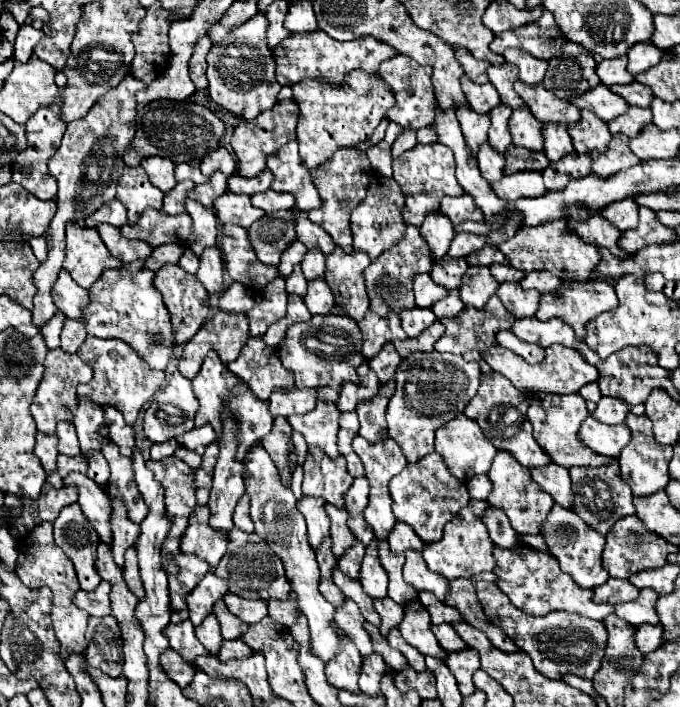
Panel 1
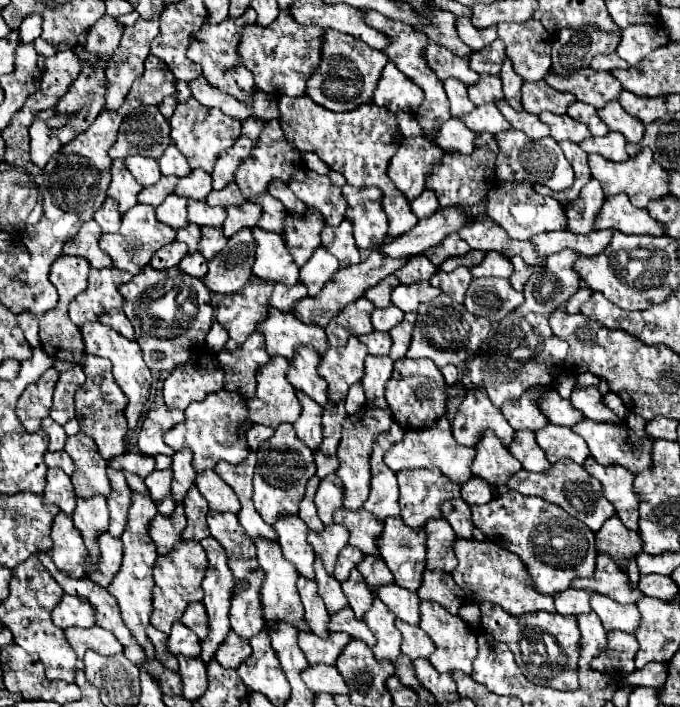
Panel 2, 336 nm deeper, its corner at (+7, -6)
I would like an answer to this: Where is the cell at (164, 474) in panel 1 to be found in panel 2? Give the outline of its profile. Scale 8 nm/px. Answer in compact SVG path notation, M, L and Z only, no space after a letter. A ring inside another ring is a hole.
M164 469L164 471L152 471L146 479L144 479L152 501L156 503L158 511L162 515L172 515L174 511L174 501L170 497L170 483L172 483L172 469Z

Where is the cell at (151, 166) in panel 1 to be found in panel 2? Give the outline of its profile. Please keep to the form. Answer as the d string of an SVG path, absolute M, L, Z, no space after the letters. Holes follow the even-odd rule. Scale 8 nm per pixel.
M134 155L134 157L124 159L124 163L126 163L128 171L134 175L134 179L136 179L140 185L144 185L144 187L158 183L158 179L162 177L156 159L148 159L148 157Z

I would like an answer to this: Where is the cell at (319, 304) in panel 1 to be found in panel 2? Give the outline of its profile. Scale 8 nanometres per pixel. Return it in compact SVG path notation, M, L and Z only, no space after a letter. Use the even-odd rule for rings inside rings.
M318 247L318 251L300 269L300 281L306 285L308 295L318 295L318 291L328 283L328 279L338 269L340 265L336 263L336 257L328 253L326 247Z

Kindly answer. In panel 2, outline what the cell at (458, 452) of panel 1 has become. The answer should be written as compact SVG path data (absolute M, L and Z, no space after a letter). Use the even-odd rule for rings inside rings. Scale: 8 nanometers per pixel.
M440 417L432 427L424 429L424 431L406 431L404 439L400 443L394 443L386 455L384 455L384 463L394 471L402 471L402 469L418 469L418 467L436 467L440 469L448 479L452 479L454 483L462 485L470 479L470 465L474 459L474 449L472 447L464 447L460 443L456 443L456 439L452 437L452 429L448 419Z

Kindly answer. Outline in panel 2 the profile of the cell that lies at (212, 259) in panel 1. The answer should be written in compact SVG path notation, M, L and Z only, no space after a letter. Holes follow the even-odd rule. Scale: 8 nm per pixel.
M190 223L188 227L178 229L176 231L176 241L184 241L188 245L188 251L196 251L198 243L200 243L200 227Z

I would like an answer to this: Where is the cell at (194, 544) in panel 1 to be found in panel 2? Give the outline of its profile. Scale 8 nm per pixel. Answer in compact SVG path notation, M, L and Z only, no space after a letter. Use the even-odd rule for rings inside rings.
M176 503L176 509L170 517L158 513L152 519L152 523L148 523L148 533L152 541L156 543L158 555L166 555L168 551L172 551L174 545L182 541L180 533L184 531L184 527L186 527L186 517L184 517L182 503Z

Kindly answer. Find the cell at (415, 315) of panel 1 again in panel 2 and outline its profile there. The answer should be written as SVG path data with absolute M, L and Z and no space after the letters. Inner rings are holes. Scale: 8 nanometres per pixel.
M394 305L372 311L372 325L376 331L390 331L396 323L402 323L402 319L404 319L404 313Z

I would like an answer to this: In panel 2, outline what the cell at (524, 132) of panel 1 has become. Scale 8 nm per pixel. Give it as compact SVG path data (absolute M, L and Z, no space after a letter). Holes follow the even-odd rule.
M486 103L486 105L476 107L472 113L464 115L462 123L470 131L488 131L492 135L496 135L498 131L510 129L510 123L504 119L504 115L498 111L498 107L494 103Z

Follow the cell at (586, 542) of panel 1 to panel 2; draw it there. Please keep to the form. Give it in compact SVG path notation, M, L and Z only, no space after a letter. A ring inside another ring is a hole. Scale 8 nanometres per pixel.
M506 491L484 505L470 505L470 511L474 525L486 535L488 541L516 553L524 561L536 591L554 595L568 589L576 577L592 577L596 561L594 533L580 523L580 519L568 515L562 507L548 503L542 497Z

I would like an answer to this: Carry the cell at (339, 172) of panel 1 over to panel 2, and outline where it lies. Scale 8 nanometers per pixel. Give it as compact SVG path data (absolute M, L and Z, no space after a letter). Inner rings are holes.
M300 169L288 187L300 201L306 203L306 207L318 209L324 215L326 225L338 225L346 217L348 203L344 201L340 187L334 187L326 175Z

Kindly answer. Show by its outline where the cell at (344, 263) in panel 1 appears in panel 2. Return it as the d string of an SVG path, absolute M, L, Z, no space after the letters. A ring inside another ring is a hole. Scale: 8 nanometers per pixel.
M344 219L338 227L324 227L322 231L322 245L328 247L328 251L340 261L340 267L350 267L360 263L358 247L352 239L352 223Z

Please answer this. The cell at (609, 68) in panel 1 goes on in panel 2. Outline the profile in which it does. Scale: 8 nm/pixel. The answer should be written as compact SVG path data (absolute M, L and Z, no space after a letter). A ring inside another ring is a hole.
M616 53L610 55L596 55L592 59L592 69L594 71L612 71L612 69L628 69L630 65L624 63L624 59L620 59Z

